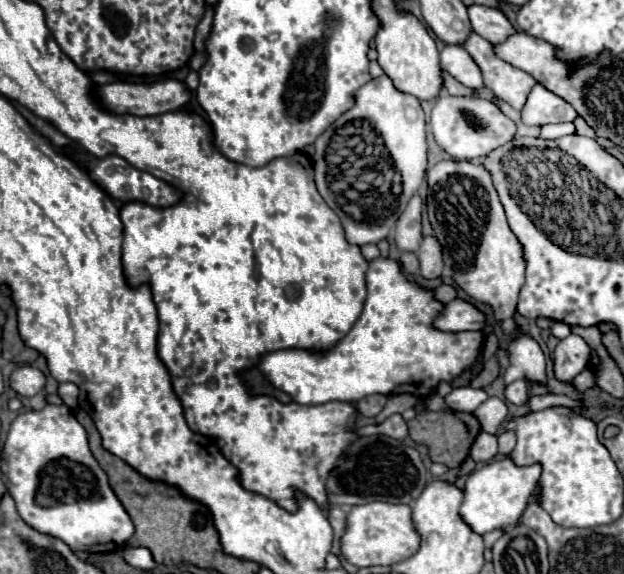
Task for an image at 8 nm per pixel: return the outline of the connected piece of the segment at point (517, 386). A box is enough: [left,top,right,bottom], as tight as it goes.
[505,381,529,405]

